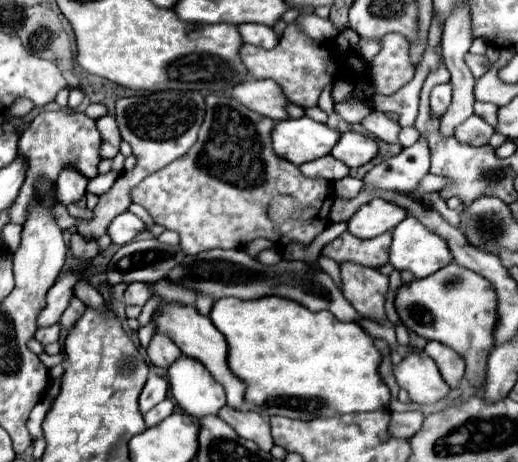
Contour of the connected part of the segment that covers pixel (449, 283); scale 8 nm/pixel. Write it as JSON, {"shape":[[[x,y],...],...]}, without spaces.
{"shape":[[[449,264],[435,274],[403,284],[395,298],[395,308],[403,324],[425,340],[437,340],[459,352],[465,360],[465,380],[483,390],[487,358],[495,346],[495,288],[477,272],[471,272],[459,264]]]}

